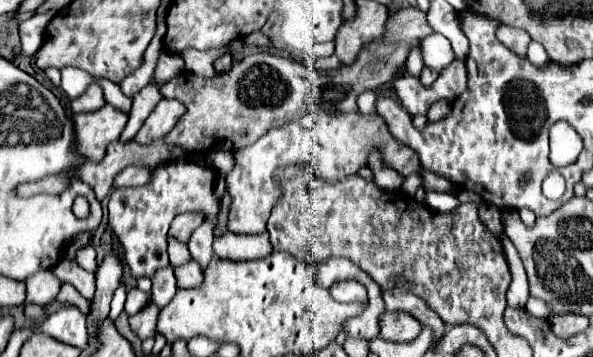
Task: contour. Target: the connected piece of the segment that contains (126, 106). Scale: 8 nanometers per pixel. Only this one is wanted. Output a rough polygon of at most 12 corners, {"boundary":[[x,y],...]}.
{"boundary":[[95,80],[111,106],[129,112],[127,98],[119,84],[111,80]]}

